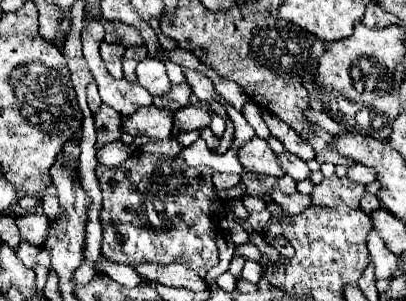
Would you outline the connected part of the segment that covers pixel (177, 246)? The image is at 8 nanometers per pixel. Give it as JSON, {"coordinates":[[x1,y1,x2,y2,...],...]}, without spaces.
{"coordinates":[[137,152,137,154,131,154,119,166,97,164,95,172,97,172,99,184,103,190,103,210,101,210,103,246,101,246,101,252,109,262,127,264,127,266,137,266,137,264,145,264,145,262,167,266,171,262,179,262,179,264,185,264,191,270,195,270,201,278,205,278,209,268,219,262,217,236,221,234,221,226,219,226,219,218,215,216,215,208,227,204,227,200,215,192,215,186,211,180,215,174,213,168,209,168,209,166,191,168,179,156]]}

